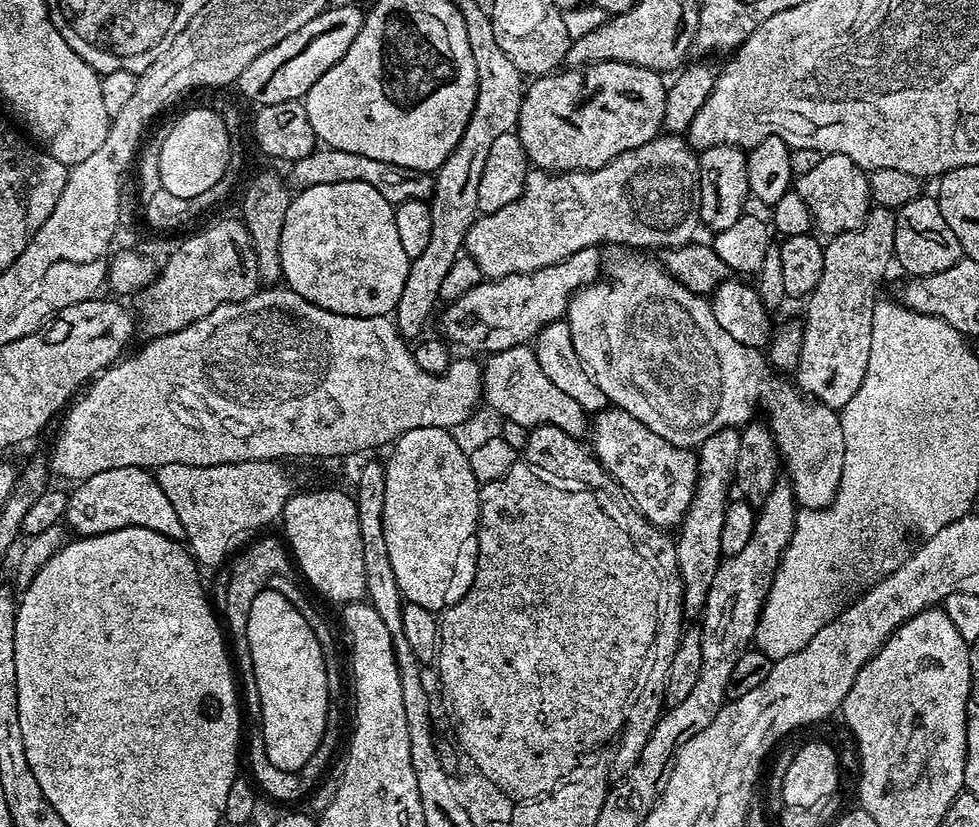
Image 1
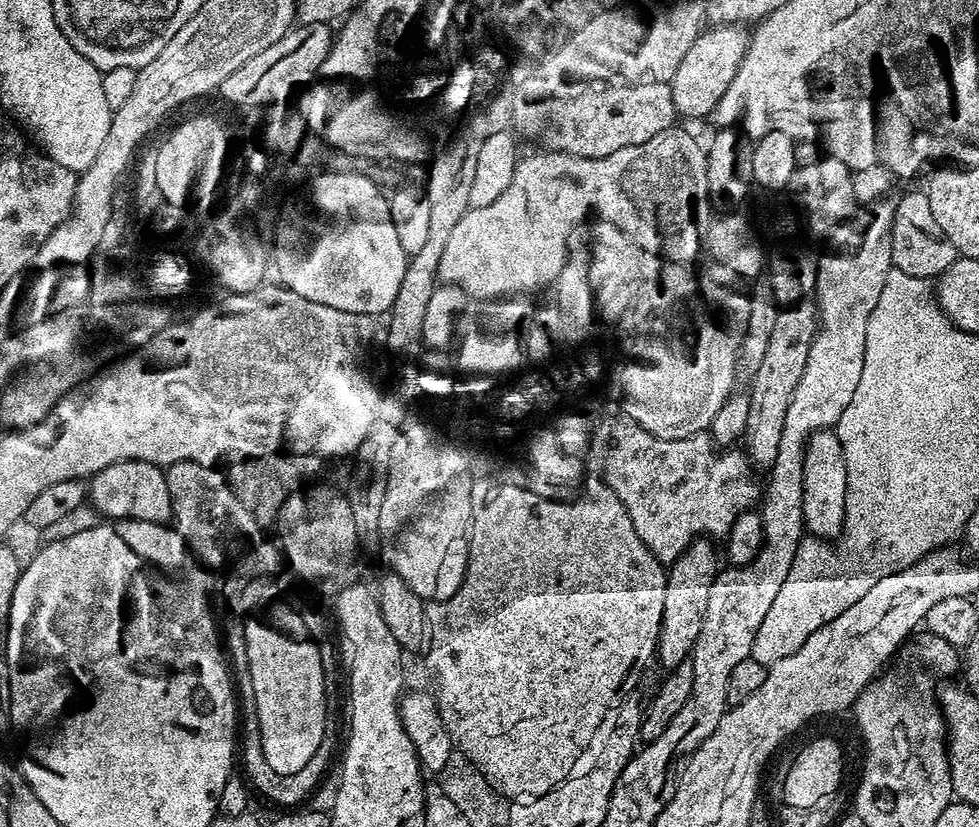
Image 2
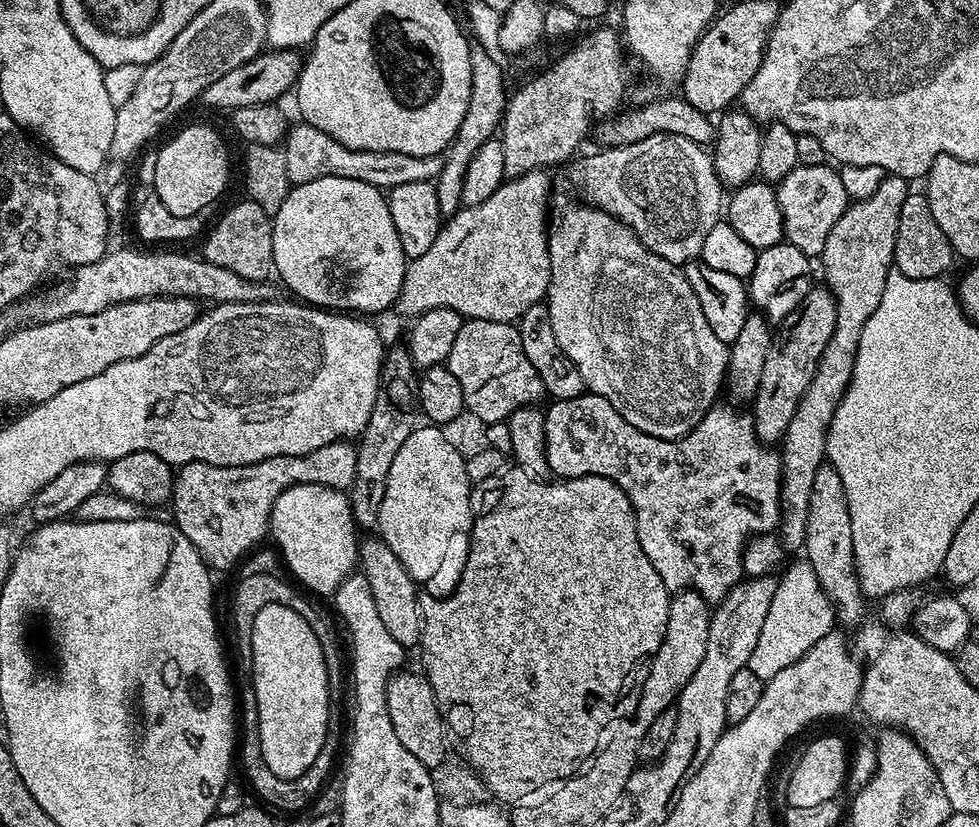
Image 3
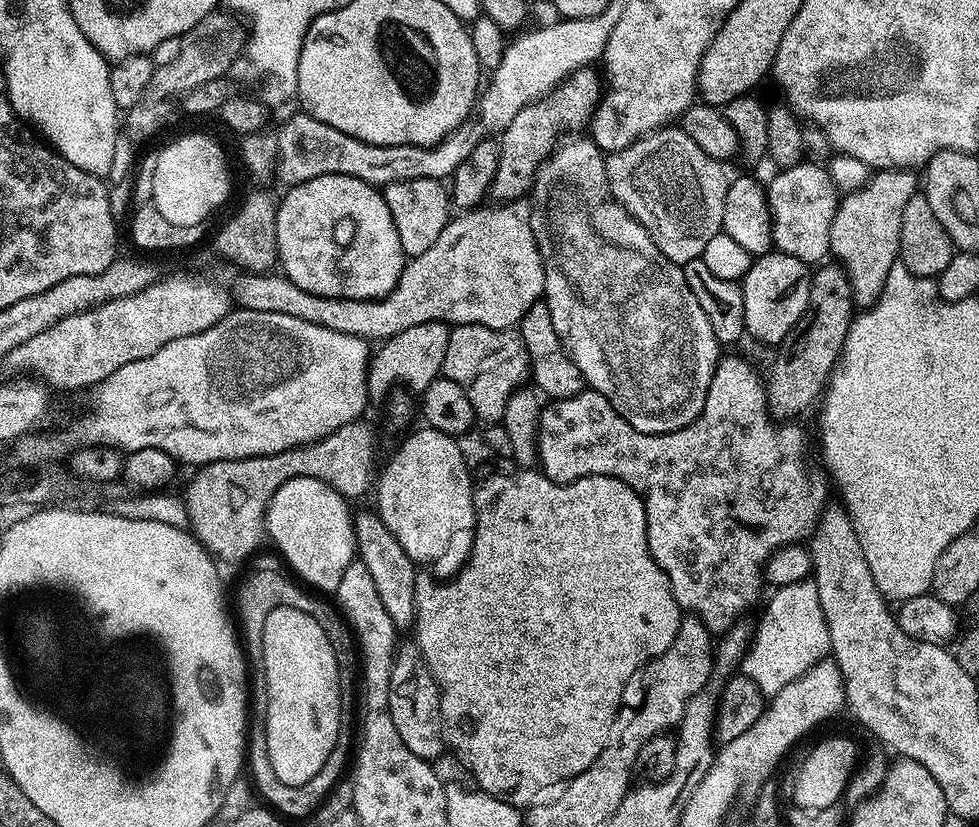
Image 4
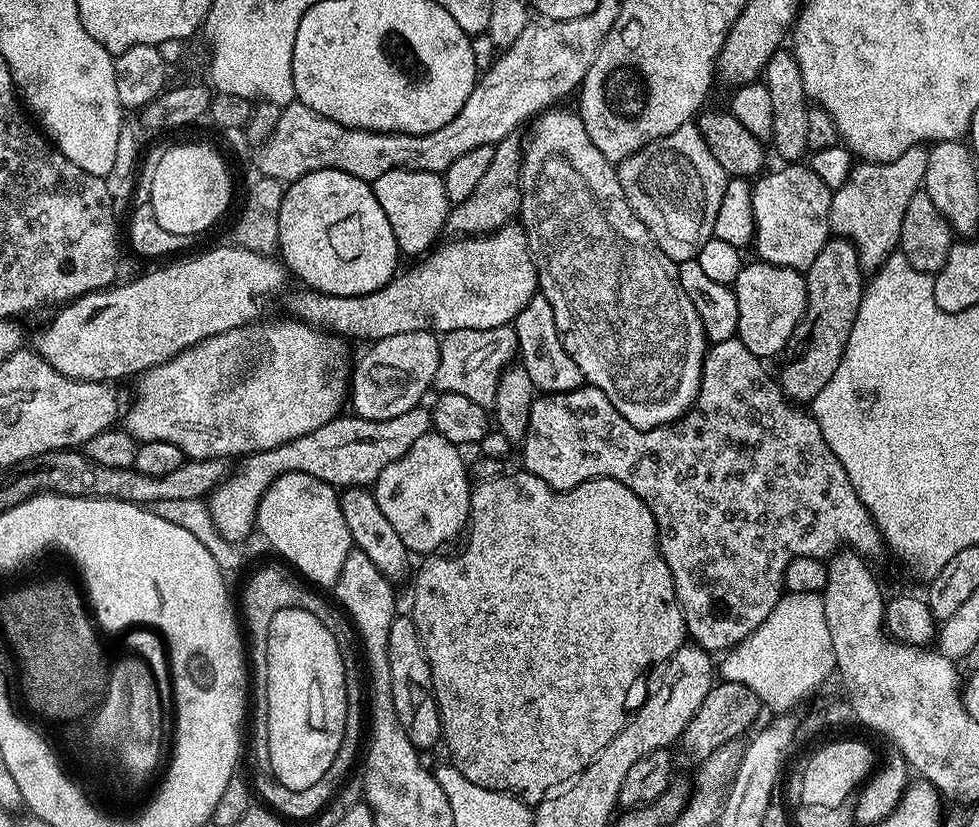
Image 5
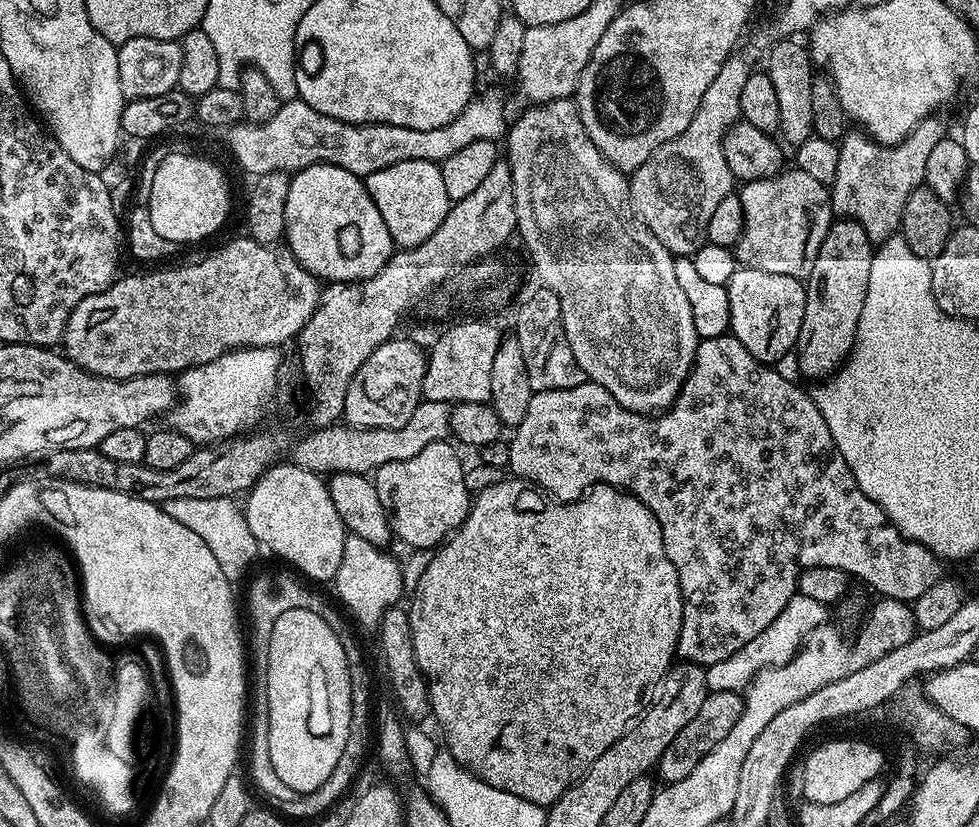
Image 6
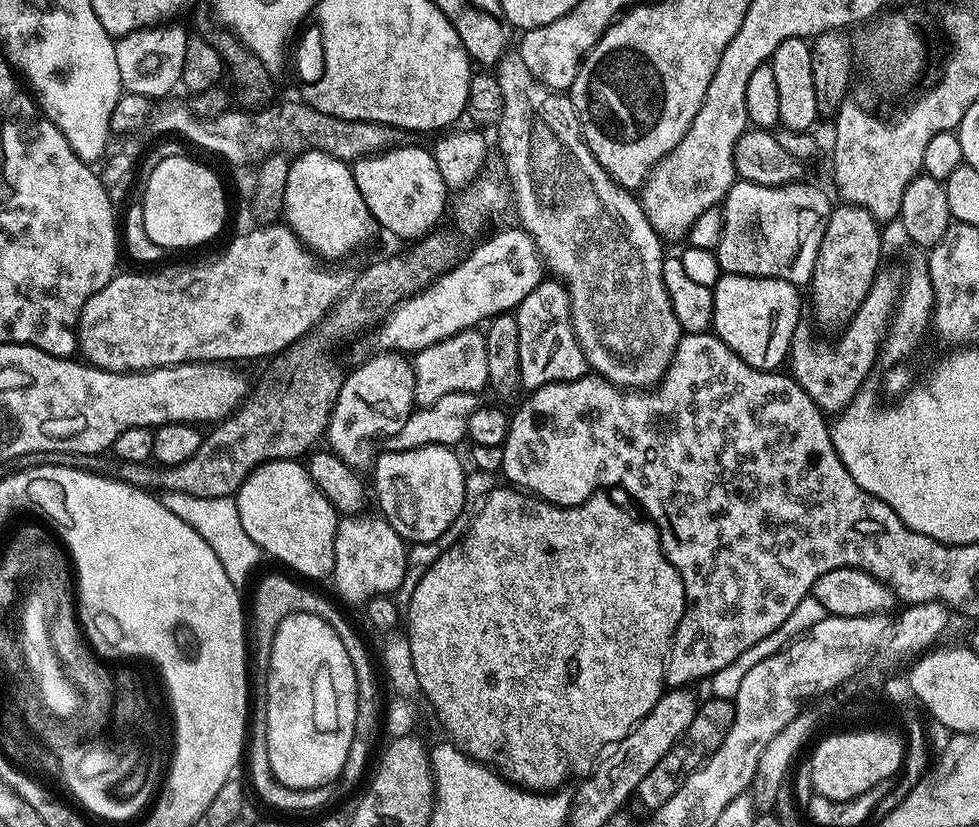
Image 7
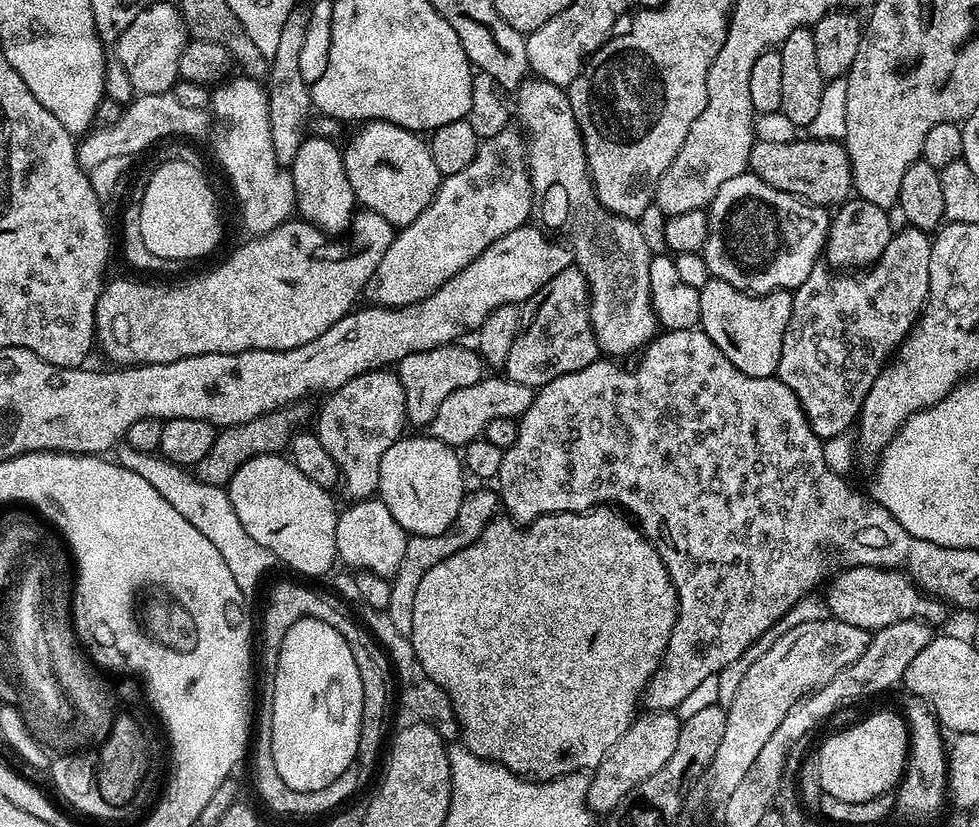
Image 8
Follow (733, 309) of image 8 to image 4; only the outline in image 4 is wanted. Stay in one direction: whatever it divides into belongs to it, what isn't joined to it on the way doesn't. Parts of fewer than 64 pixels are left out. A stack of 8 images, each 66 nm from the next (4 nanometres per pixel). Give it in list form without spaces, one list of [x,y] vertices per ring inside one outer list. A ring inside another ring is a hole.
[[[775,250],[755,257],[742,281],[745,333],[764,344],[780,345],[802,318],[810,302],[811,285],[812,272],[809,265],[798,258]]]

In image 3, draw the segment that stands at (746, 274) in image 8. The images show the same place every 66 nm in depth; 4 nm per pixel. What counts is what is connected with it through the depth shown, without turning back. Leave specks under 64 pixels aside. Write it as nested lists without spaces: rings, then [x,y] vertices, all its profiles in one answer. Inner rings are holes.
[[[827,163],[818,166],[801,164],[784,180],[779,181],[775,189],[776,202],[780,206],[782,232],[787,243],[798,246],[802,254],[810,258],[819,257],[826,246],[826,237],[834,230],[834,222],[842,218],[842,214],[850,203],[846,194],[846,186],[842,186],[842,178],[835,167],[828,168]]]

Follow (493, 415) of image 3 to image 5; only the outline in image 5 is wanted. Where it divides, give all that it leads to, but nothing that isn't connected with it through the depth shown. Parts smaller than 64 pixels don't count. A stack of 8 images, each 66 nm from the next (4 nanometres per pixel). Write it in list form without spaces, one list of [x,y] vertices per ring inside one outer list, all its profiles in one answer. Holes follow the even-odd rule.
[[[512,326],[494,330],[454,330],[443,333],[434,381],[435,391],[440,394],[462,394],[479,406],[491,409],[494,394],[498,394],[498,378],[513,363],[517,352],[516,329]]]

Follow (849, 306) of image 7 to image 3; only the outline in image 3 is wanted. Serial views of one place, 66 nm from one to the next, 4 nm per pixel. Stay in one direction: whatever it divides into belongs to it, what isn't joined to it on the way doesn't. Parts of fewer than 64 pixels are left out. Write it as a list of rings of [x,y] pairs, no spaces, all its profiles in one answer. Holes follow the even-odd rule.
[[[816,286],[806,294],[804,303],[788,317],[784,328],[772,337],[772,347],[762,365],[761,380],[755,395],[750,400],[750,415],[754,425],[754,435],[765,445],[772,446],[783,437],[794,410],[802,394],[810,386],[816,373],[816,362],[826,350],[826,342],[834,334],[836,321],[836,300],[827,287]]]

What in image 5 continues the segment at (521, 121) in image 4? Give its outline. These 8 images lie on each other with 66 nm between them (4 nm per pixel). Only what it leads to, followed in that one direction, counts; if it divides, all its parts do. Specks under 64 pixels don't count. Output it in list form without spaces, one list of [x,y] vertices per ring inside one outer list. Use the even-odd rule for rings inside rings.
[[[513,134],[502,138],[494,146],[494,158],[486,174],[478,181],[474,192],[461,204],[451,205],[448,214],[447,231],[457,237],[483,236],[497,232],[504,225],[513,223],[520,211],[520,164],[524,160],[522,140]]]

